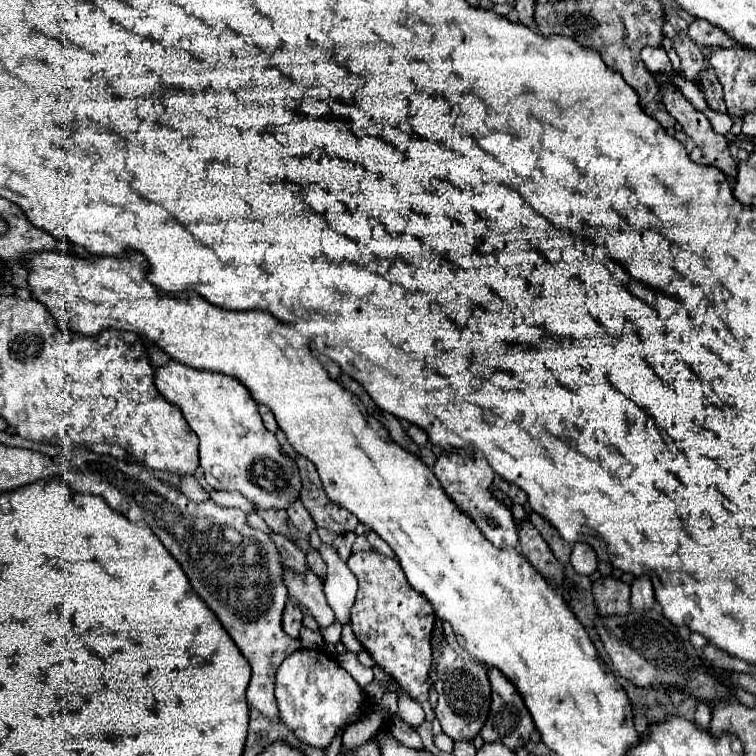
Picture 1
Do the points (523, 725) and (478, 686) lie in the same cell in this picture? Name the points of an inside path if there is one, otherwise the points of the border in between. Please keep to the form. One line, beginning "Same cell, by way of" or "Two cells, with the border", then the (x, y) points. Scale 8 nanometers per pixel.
Two cells, with the border (480, 734), (480, 731), (482, 730), (484, 723), (486, 723), (486, 719), (488, 718), (491, 705), (491, 685), (488, 679), (487, 666)

